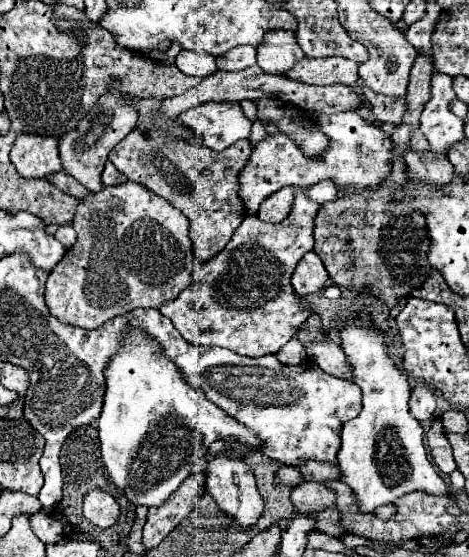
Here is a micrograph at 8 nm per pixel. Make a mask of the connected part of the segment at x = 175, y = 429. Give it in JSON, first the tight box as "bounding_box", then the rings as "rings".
{"bounding_box":[98,331,260,507],"rings":[[[132,331],[124,339],[124,347],[110,359],[106,367],[106,395],[104,407],[98,419],[98,433],[102,443],[102,461],[106,471],[130,503],[136,507],[160,507],[178,487],[180,483],[194,471],[192,463],[198,463],[206,457],[210,443],[216,439],[236,437],[242,443],[252,447],[260,445],[260,439],[242,427],[236,419],[226,415],[218,405],[206,399],[200,389],[190,387],[174,363],[170,363],[158,349],[158,343],[148,339],[142,331]]]}

